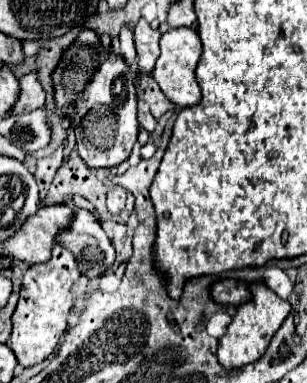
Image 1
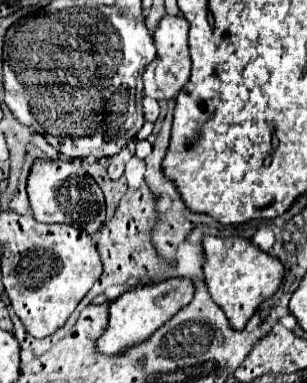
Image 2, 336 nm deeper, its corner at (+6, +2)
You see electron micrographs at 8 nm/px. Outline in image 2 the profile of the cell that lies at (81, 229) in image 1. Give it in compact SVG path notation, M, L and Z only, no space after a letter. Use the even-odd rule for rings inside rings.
M36 160L28 176L28 198L34 218L42 224L70 224L88 236L94 236L104 224L104 194L80 164L62 160Z

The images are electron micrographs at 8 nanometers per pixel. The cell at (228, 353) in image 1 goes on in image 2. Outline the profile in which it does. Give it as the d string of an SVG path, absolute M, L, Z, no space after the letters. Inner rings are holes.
M206 236L204 252L206 252L204 276L208 292L212 300L224 310L232 330L242 330L246 322L254 316L254 312L260 308L260 304L272 298L280 288L284 280L284 266L280 260L258 250L250 240L234 236L232 238Z

